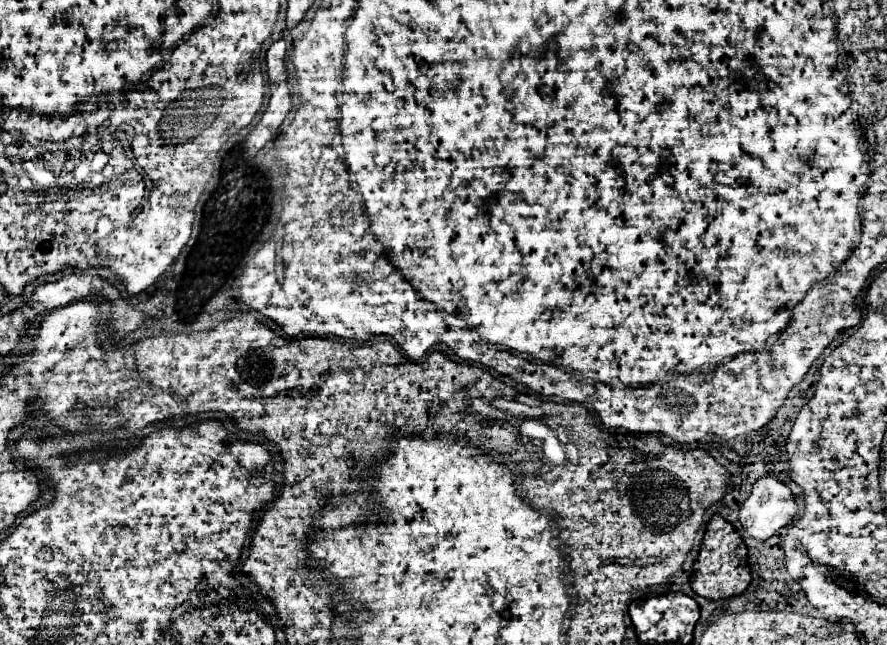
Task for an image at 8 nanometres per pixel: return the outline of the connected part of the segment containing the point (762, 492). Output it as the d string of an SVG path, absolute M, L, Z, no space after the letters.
M775 476L757 480L751 496L739 510L743 530L755 540L771 538L797 514L797 502L791 490Z

